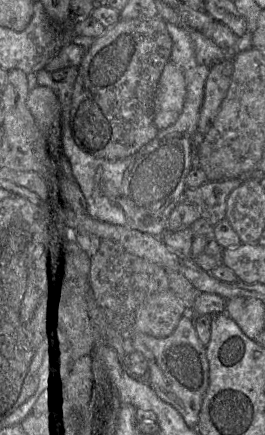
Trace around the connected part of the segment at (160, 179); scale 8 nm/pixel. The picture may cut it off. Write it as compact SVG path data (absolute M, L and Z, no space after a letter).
M167 22L166 28L172 39L171 60L181 68L185 78L186 97L183 109L174 124L159 130L153 140L124 159L112 161L94 157L83 151L76 144L70 126L74 83L68 81L67 77L64 81L55 81L51 73L44 68L31 73L35 75L37 85L50 88L59 100L62 154L68 158L74 179L85 196L88 215L103 222L126 226L160 238L168 227L170 214L187 189L186 179L189 172L198 166L195 135L198 132L205 82L210 72L209 66L197 62L191 34L186 30L188 28L170 22Z

